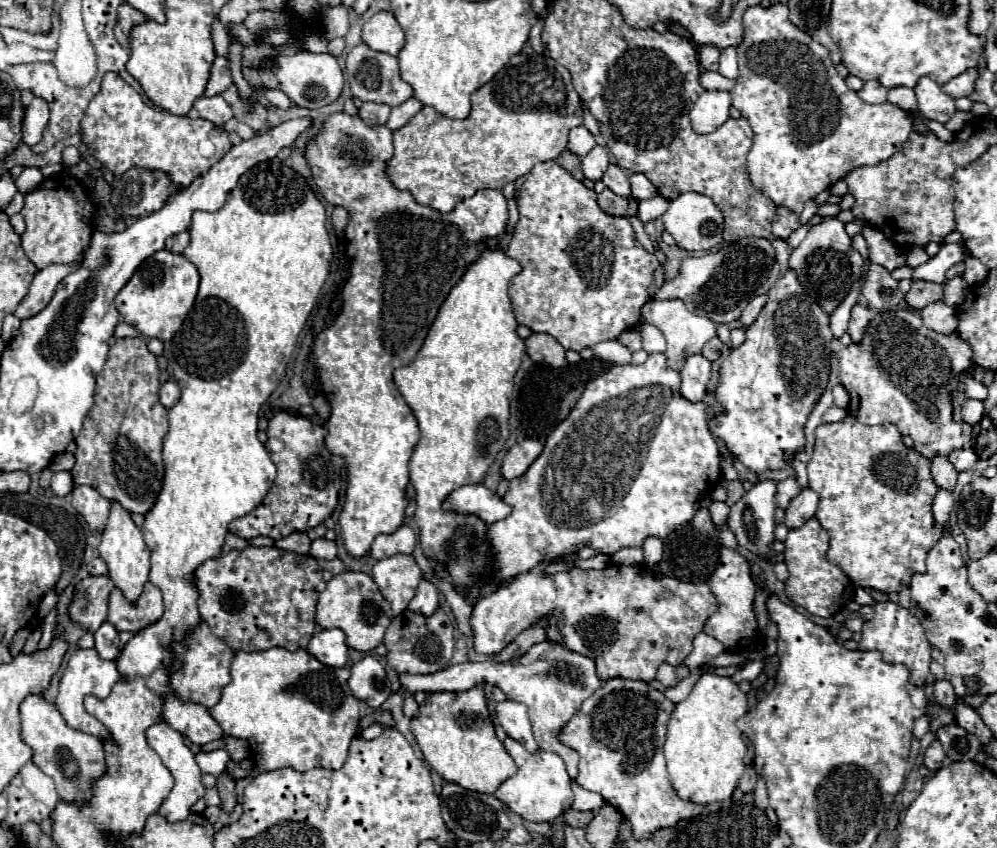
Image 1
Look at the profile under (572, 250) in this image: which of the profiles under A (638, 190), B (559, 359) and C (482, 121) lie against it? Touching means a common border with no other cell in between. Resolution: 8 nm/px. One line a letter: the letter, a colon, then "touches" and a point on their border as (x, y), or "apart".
A: apart
B: touches (552, 337)
C: touches (539, 163)

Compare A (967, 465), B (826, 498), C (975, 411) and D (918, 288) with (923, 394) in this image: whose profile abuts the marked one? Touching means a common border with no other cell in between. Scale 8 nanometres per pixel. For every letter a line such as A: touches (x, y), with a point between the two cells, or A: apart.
A: touches (960, 449)
B: touches (876, 424)
C: touches (966, 422)
D: touches (912, 308)

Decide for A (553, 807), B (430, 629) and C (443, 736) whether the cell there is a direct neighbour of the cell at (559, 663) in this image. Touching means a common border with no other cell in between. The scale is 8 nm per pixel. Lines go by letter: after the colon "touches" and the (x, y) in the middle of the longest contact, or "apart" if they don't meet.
A: touches (561, 758)
B: touches (425, 673)
C: touches (457, 691)

